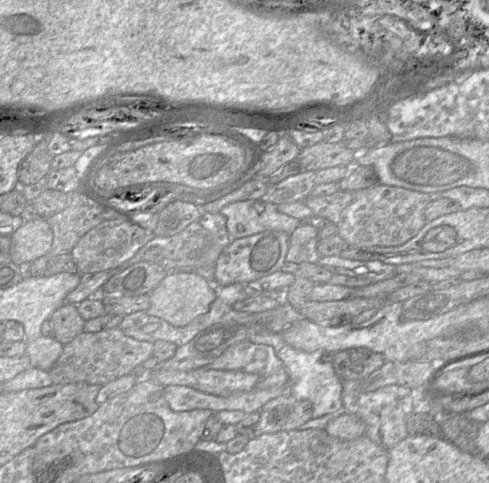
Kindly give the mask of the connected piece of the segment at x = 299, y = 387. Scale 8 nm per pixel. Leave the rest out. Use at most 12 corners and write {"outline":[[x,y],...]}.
{"outline":[[287,343],[276,352],[289,394],[309,400],[313,418],[343,413],[342,381],[324,350]]}

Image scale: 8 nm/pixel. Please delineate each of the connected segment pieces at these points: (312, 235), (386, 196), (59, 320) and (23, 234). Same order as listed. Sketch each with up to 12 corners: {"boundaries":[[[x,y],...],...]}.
{"boundaries":[[[300,223],[286,261],[318,263],[318,229]],[[378,183],[337,224],[351,247],[399,246],[426,223],[428,193]],[[63,304],[49,319],[62,345],[83,332],[76,304]],[[46,218],[25,221],[11,236],[16,265],[47,255],[53,231]]]}

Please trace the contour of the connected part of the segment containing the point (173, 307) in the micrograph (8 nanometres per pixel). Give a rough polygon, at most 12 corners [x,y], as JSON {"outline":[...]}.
{"outline":[[169,271],[146,312],[175,327],[208,312],[212,283]]}

